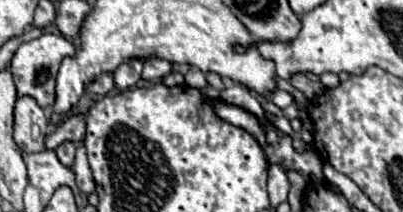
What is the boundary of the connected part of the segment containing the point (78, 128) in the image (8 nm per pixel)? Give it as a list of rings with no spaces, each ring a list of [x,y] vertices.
[[[69,116],[47,136],[45,150],[55,150],[65,140],[81,142],[83,138],[85,138],[85,116]]]

